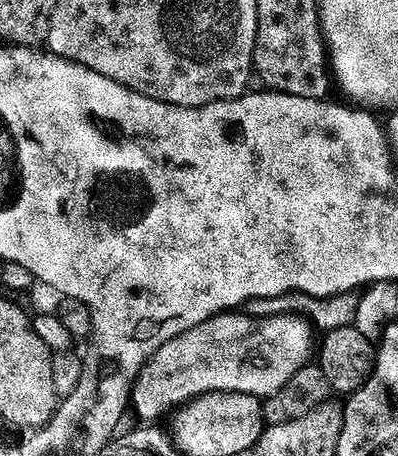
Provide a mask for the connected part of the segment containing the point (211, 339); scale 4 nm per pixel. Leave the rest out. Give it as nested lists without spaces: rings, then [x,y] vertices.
[[[243,311],[214,315],[198,323],[198,327],[190,327],[190,331],[174,335],[174,339],[162,343],[162,347],[150,355],[150,359],[141,366],[131,382],[130,405],[136,408],[137,415],[144,420],[141,422],[156,423],[159,417],[167,418],[173,411],[204,393],[238,391],[266,398],[278,391],[278,387],[282,387],[282,383],[286,383],[286,379],[290,379],[290,375],[294,375],[294,371],[298,371],[309,360],[308,352],[314,349],[311,332],[313,330],[296,317],[252,317]]]

